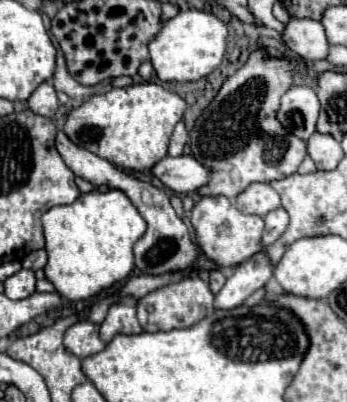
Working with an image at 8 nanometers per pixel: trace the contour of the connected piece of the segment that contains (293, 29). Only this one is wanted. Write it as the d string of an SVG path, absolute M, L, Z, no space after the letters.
M294 19L284 25L282 41L288 49L298 53L304 59L324 59L328 55L328 41L324 27L314 19Z

